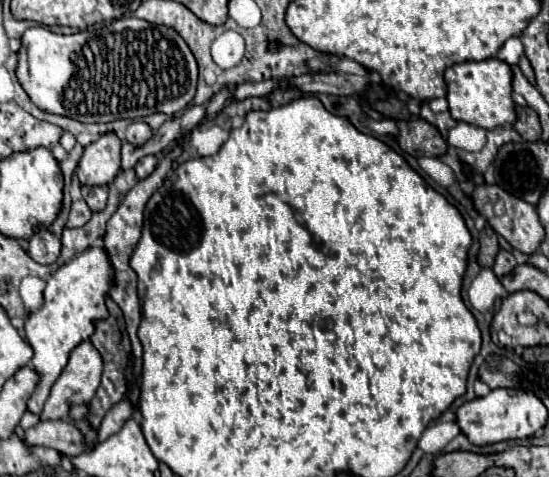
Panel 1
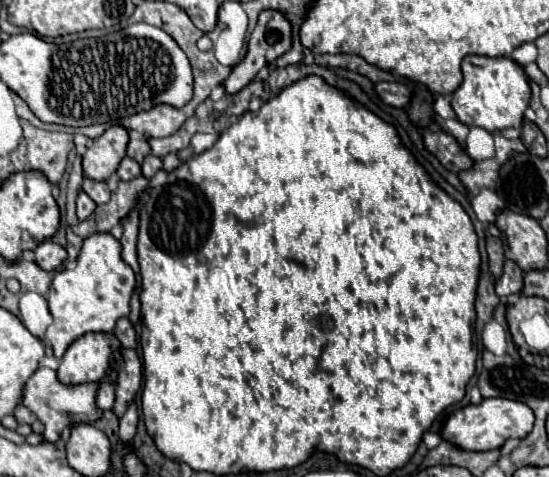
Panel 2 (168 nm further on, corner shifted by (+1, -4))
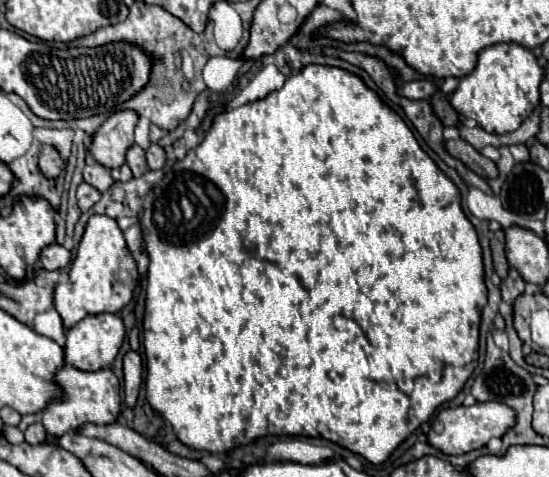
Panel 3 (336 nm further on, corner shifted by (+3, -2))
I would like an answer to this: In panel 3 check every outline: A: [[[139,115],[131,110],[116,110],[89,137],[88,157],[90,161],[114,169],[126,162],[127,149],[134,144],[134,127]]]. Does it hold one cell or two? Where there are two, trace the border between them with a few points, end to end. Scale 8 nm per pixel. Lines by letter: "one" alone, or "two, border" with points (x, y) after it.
A: one

